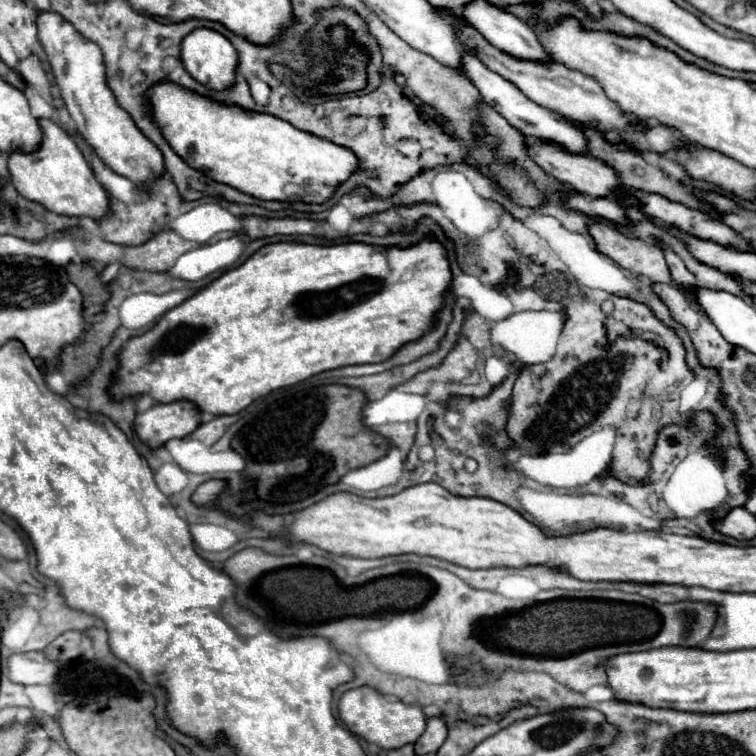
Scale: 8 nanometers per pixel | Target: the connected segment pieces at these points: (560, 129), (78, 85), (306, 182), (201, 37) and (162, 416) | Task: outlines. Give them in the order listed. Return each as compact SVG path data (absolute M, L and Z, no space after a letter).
M462 53L460 59L460 69L458 69L468 81L474 83L474 87L480 91L484 103L488 103L490 107L494 107L512 127L516 127L522 135L526 137L540 137L540 139L550 139L560 143L562 147L566 147L572 153L586 153L586 141L582 131L572 125L568 119L562 119L560 115L552 113L550 109L544 109L540 105L536 105L534 101L530 101L528 97L524 97L524 93L520 93L520 89L516 89L516 85L512 85L510 81L506 81L504 77L500 77L498 73L490 71L486 65L480 63L480 59L472 53Z
M40 13L36 25L38 39L52 65L66 111L74 119L84 141L114 173L130 179L136 185L156 181L164 173L164 157L160 149L152 141L148 141L148 137L140 133L140 129L136 129L128 113L116 103L110 87L106 85L106 69L98 45L80 37L80 33L56 13Z
M162 79L162 81L154 83L152 87L148 87L144 97L152 109L154 123L160 127L162 135L172 145L172 149L192 169L198 169L218 183L226 183L230 187L240 189L242 193L248 193L248 195L264 199L264 201L272 201L272 199L294 201L296 199L294 195L302 195L298 199L302 199L306 203L324 203L332 197L334 189L342 181L346 181L350 177L350 173L358 167L358 161L350 149L344 149L326 139L300 131L274 115L246 111L236 105L224 105L220 101L198 95L196 91L190 91L168 79Z
M198 27L194 31L190 31L180 45L180 57L182 57L182 65L184 69L202 85L208 85L210 89L222 91L234 85L234 73L236 73L236 65L238 65L238 53L232 47L232 43L218 31L210 29L210 27Z
M192 401L156 403L136 417L136 433L148 447L160 447L172 437L188 437L202 423L202 411Z

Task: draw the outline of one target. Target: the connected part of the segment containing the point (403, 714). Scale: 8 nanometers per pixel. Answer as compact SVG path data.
M368 687L350 689L340 699L340 719L344 725L358 737L366 739L368 743L376 743L382 749L398 749L408 743L414 743L426 729L426 715L420 705L408 705L404 701L392 701L378 691Z

